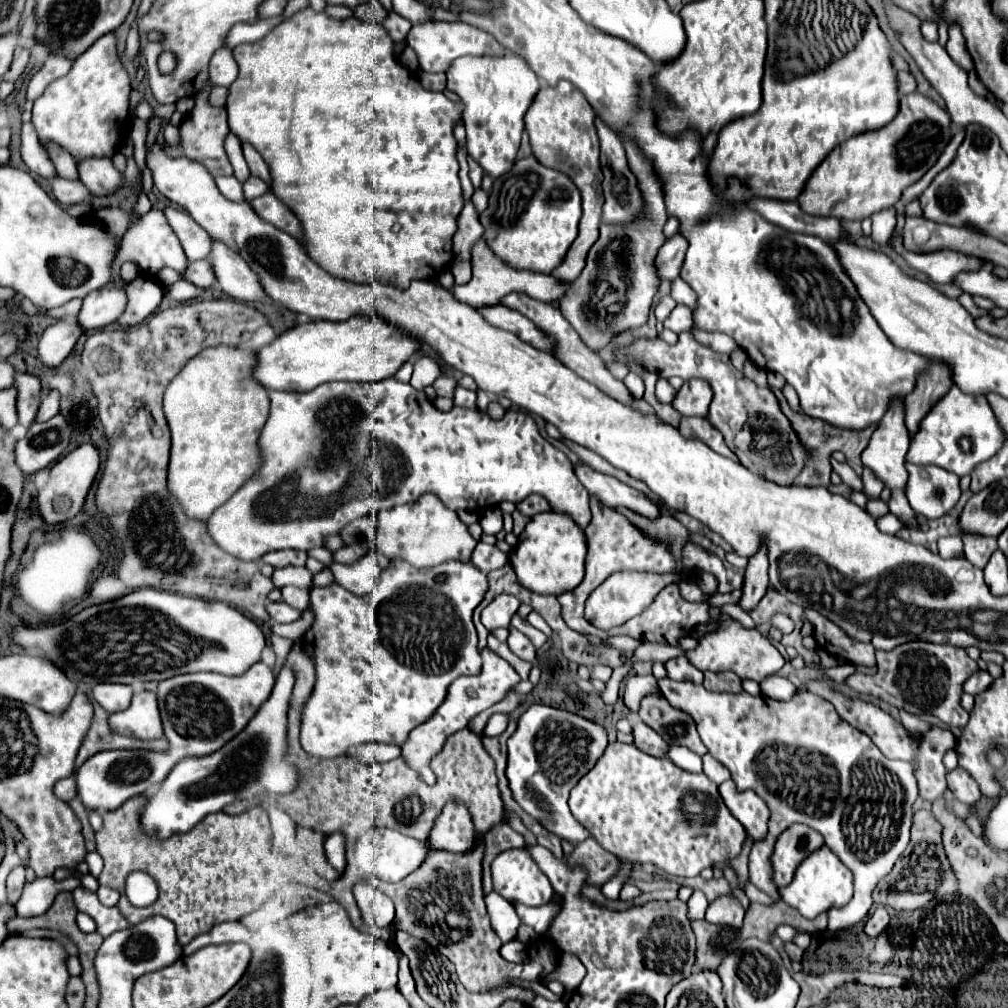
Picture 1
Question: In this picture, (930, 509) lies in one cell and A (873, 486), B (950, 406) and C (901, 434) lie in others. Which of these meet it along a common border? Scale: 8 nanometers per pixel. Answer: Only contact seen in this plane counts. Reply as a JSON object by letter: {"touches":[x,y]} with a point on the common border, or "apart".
{"A":"apart","B":{"touches":[936,466]},"C":{"touches":[905,492]}}

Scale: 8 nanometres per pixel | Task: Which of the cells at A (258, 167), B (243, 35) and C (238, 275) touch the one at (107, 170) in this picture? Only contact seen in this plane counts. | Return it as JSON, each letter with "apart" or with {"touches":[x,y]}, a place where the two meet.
{"A":"apart","B":"apart","C":"apart"}

